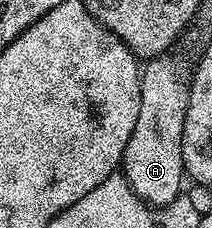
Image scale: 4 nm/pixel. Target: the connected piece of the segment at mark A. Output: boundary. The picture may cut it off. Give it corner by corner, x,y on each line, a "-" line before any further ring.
160,56
150,59
142,67
139,83
141,84
141,112
137,112
137,124
133,127
133,136
129,136
129,144
125,144
125,152
121,163
121,173
139,201
146,202
148,207
160,208
169,204
181,194
185,186
183,169
183,121
189,108
189,92
191,91
191,74
189,68
172,56

